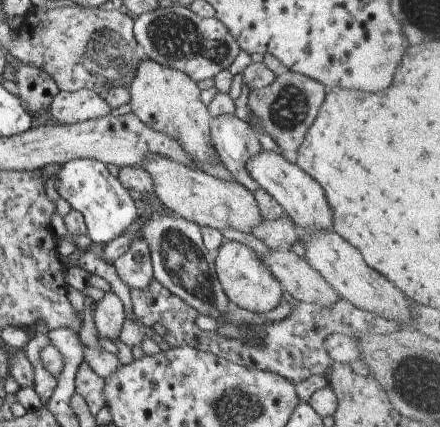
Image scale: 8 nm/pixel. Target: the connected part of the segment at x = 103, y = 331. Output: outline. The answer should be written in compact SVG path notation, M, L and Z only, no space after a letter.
M107 291L93 309L93 323L99 337L115 341L124 323L121 301L114 295L114 291Z

